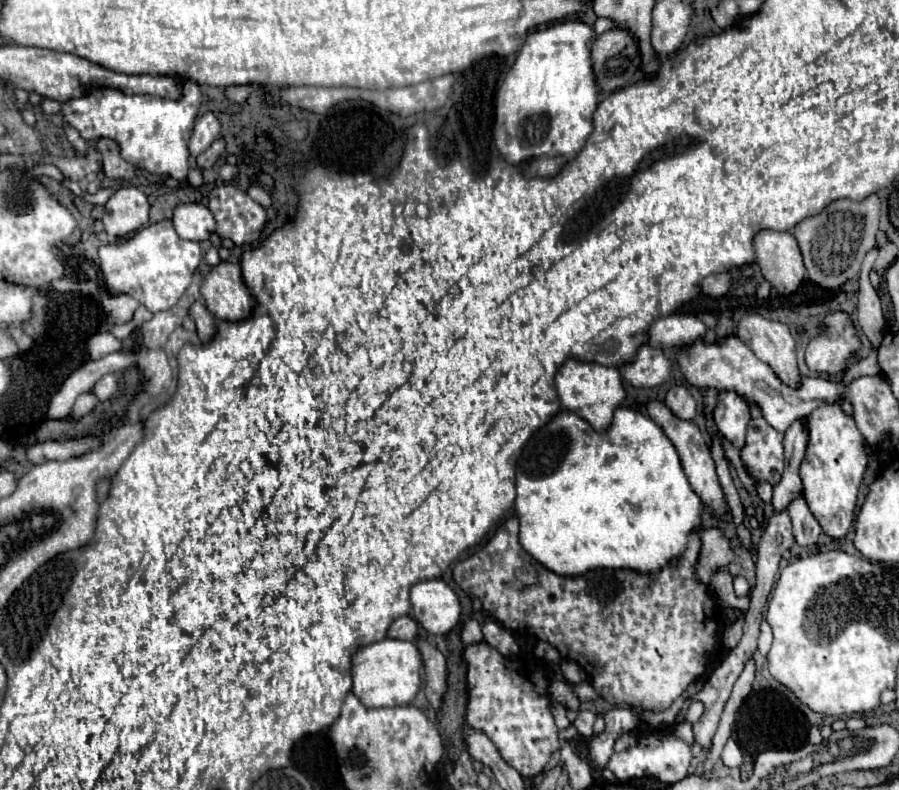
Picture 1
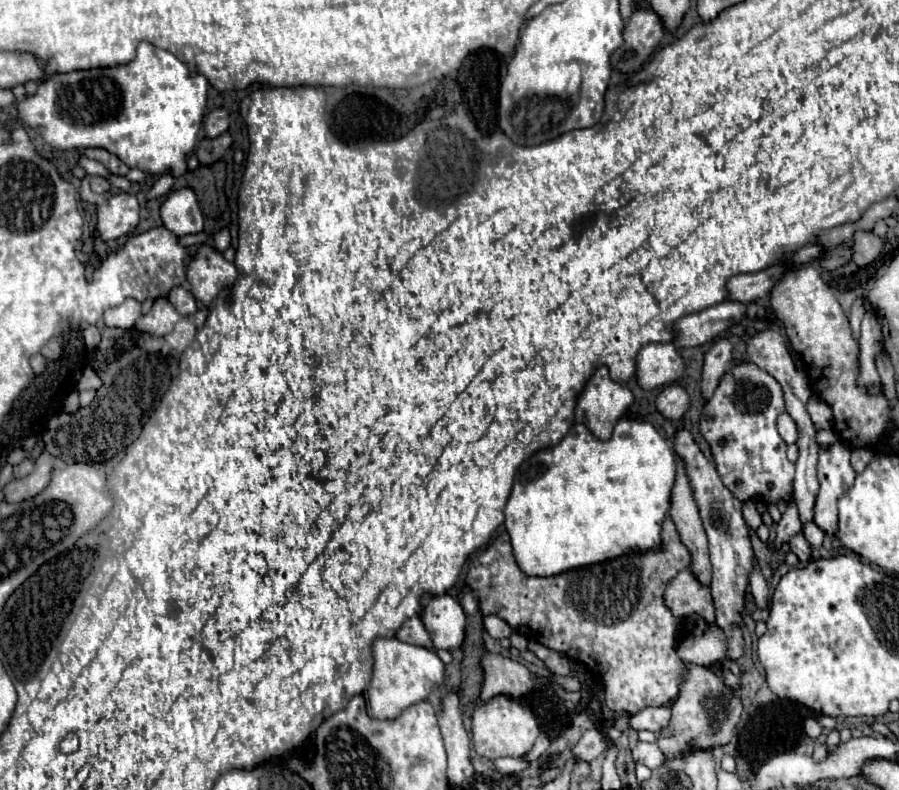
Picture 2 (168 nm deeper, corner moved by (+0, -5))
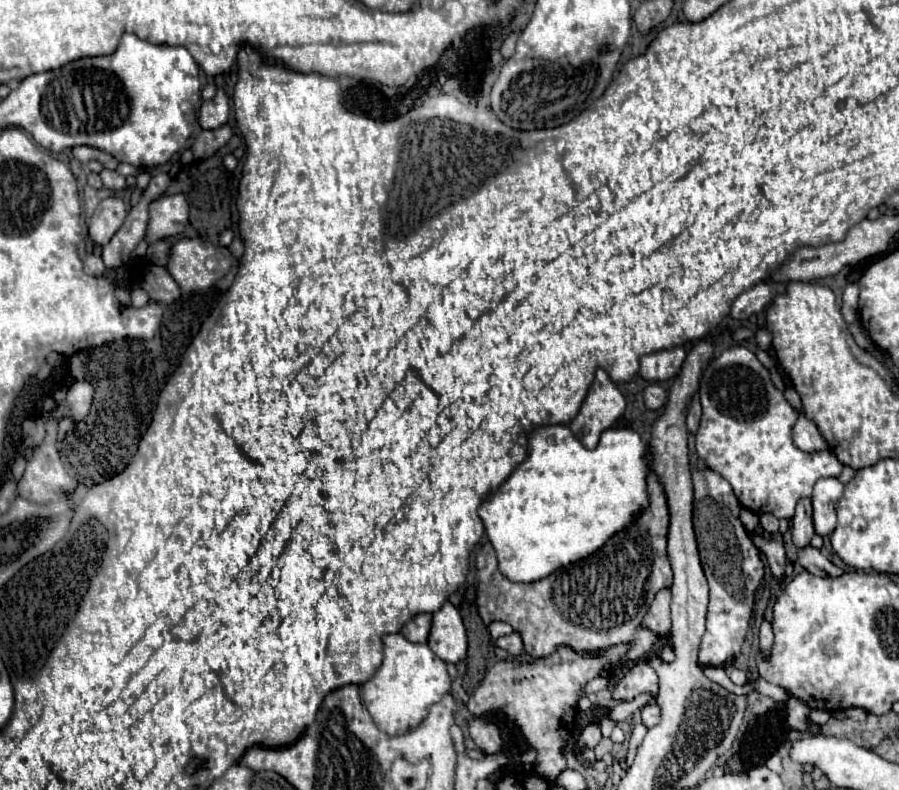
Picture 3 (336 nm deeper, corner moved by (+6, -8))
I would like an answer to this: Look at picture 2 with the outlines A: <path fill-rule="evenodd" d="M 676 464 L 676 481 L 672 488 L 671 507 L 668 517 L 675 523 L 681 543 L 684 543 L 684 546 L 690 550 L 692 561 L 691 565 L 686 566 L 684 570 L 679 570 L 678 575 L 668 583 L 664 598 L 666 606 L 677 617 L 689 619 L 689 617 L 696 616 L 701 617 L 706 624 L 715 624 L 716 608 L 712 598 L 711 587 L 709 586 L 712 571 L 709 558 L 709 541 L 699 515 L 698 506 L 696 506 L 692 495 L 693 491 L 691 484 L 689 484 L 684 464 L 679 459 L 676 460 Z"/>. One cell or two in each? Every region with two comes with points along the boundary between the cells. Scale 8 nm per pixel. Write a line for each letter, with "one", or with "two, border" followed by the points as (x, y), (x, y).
A: two, border (689, 566), (696, 577), (708, 585)

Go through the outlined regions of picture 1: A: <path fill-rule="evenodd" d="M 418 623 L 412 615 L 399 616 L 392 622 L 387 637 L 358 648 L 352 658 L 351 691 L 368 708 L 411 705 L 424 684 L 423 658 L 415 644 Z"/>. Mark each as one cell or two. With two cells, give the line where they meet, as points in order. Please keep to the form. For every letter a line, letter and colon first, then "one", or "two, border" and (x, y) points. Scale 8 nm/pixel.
A: two, border (387, 637), (401, 639), (414, 642)

